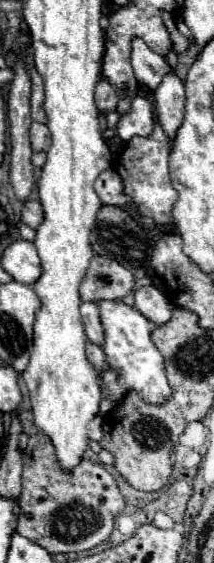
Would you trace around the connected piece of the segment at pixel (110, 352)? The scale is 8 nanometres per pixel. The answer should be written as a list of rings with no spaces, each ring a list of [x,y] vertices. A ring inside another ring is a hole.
[[[95,301],[101,313],[101,323],[105,329],[105,367],[101,373],[103,389],[107,393],[107,399],[117,405],[123,401],[123,397],[129,391],[135,391],[145,403],[151,405],[163,405],[171,397],[171,387],[167,383],[163,355],[151,341],[151,331],[155,329],[155,323],[143,317],[135,307],[129,307],[121,301]]]

